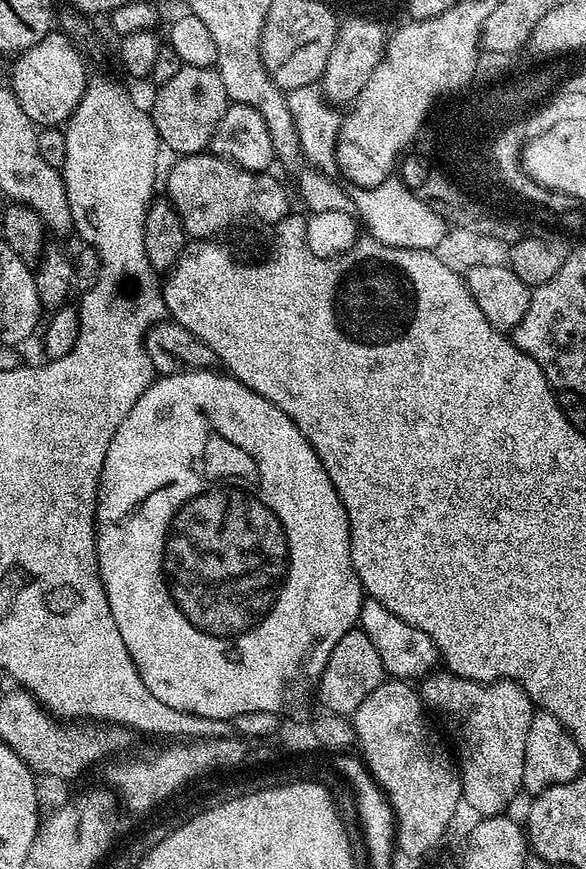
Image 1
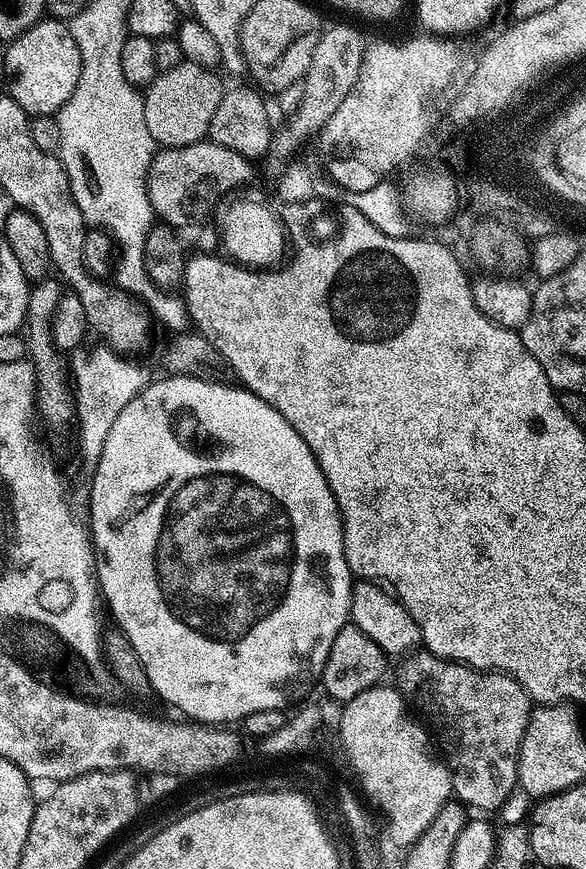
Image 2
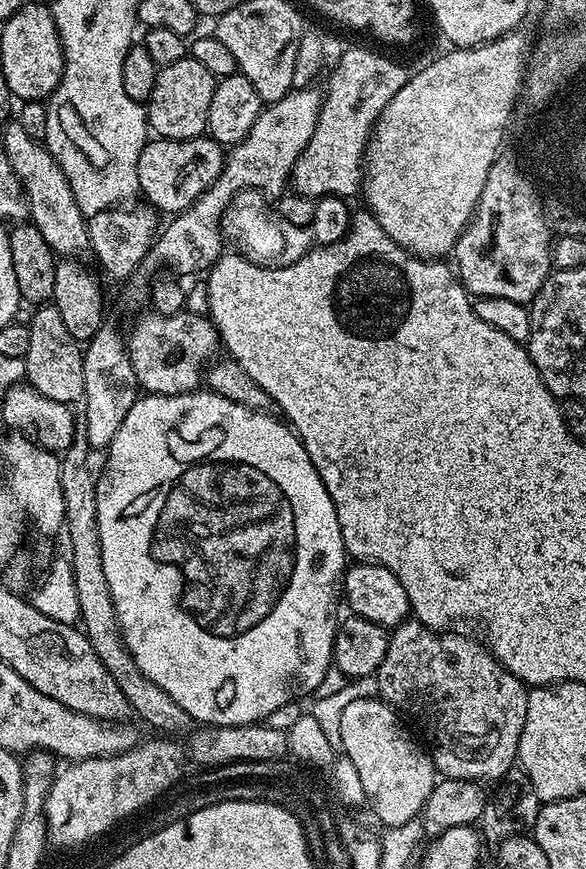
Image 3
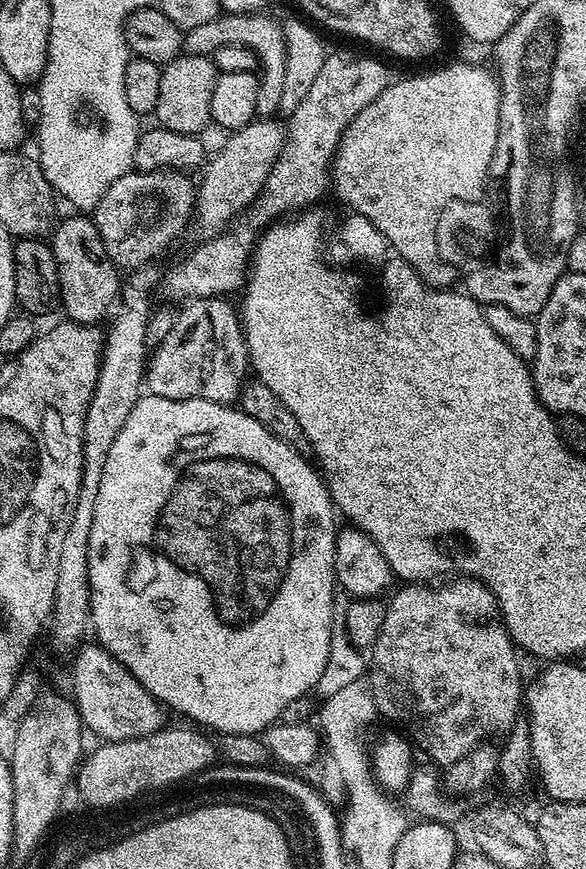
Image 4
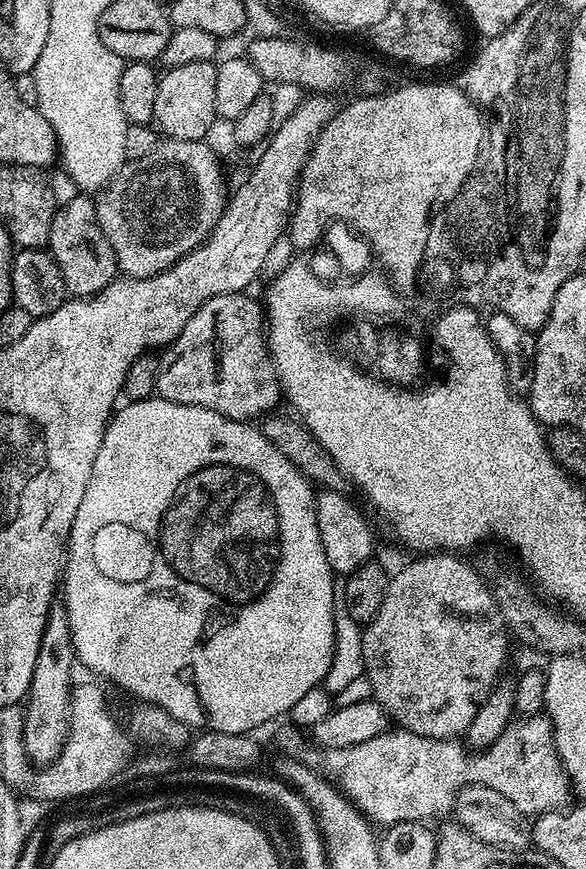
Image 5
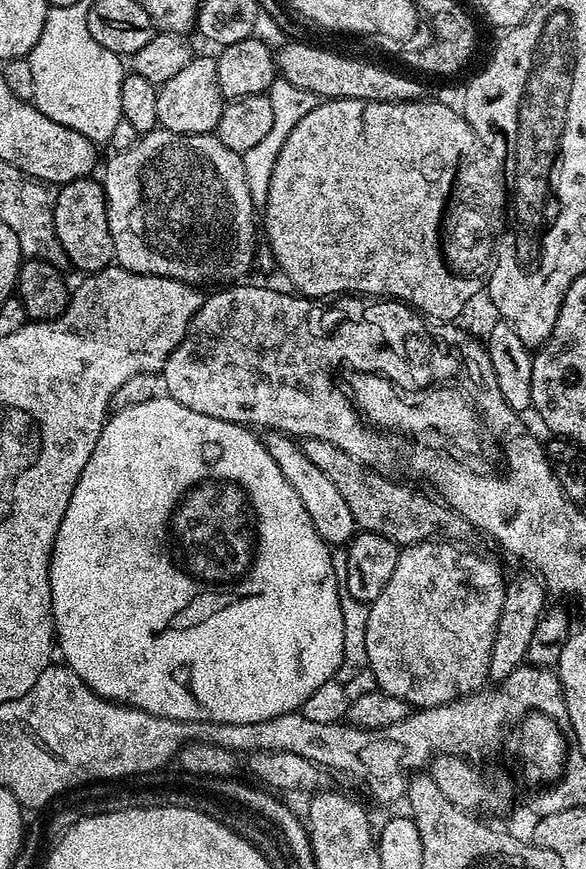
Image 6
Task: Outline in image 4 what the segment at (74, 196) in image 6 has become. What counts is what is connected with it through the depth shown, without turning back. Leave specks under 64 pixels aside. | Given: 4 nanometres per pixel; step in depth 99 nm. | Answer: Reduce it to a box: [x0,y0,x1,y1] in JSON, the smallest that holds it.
[50,214,122,326]

